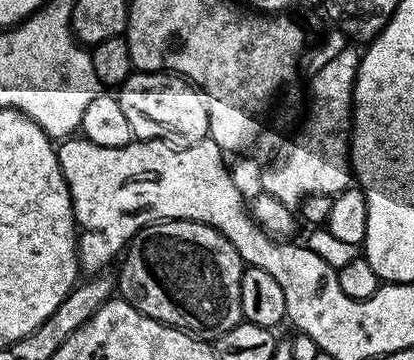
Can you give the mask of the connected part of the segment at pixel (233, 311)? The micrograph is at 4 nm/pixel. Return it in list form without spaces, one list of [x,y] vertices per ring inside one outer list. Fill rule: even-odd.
[[[167,219],[150,223],[130,239],[120,263],[121,272],[115,275],[120,298],[155,321],[166,323],[168,327],[178,327],[180,331],[187,331],[206,341],[217,340],[242,322],[241,258],[224,233],[205,223],[195,223],[192,219]]]

